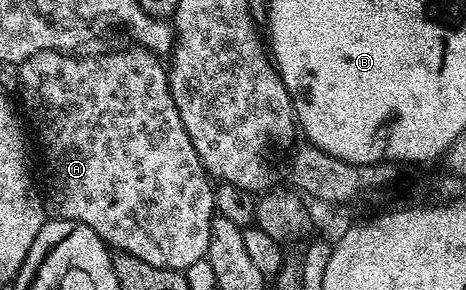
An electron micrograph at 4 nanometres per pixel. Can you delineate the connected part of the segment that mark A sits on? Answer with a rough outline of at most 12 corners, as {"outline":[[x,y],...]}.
{"outline":[[132,43],[23,58],[52,209],[163,269],[205,260],[210,174]]}

